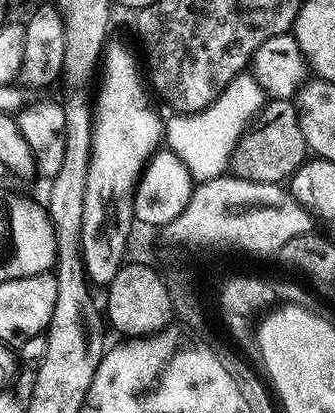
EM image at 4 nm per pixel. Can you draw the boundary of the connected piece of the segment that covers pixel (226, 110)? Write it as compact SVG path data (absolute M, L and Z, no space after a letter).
M250 73L229 81L208 107L190 113L175 113L165 123L165 143L189 169L192 180L214 181L230 168L231 154L249 124L263 110L265 96L261 85Z

